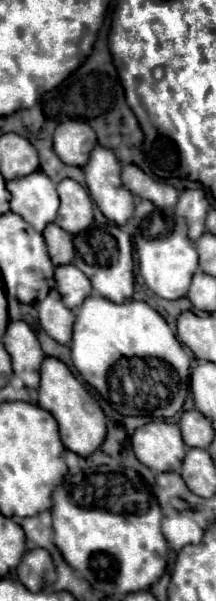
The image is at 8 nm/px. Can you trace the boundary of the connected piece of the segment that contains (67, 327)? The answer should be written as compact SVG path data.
M52 289L44 301L36 305L42 329L58 343L68 345L72 341L74 313L60 301L60 293Z

